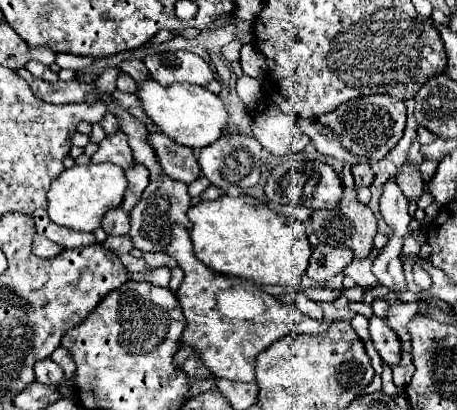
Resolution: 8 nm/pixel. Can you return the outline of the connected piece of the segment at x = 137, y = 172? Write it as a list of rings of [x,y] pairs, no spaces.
[[[136,162],[134,166],[130,166],[130,168],[126,168],[124,172],[126,172],[126,180],[128,180],[128,190],[126,190],[126,194],[124,194],[122,208],[124,208],[126,212],[130,212],[130,210],[136,206],[136,202],[140,200],[144,188],[148,186],[148,182],[150,182],[150,172],[146,170],[146,166],[142,166],[142,164],[138,164],[138,162]]]

